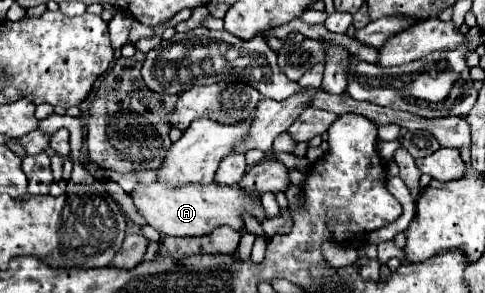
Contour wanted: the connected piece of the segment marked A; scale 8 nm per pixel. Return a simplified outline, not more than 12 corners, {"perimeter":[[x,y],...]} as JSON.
{"perimeter":[[164,183],[132,193],[160,235],[204,237],[268,219],[240,185]]}

